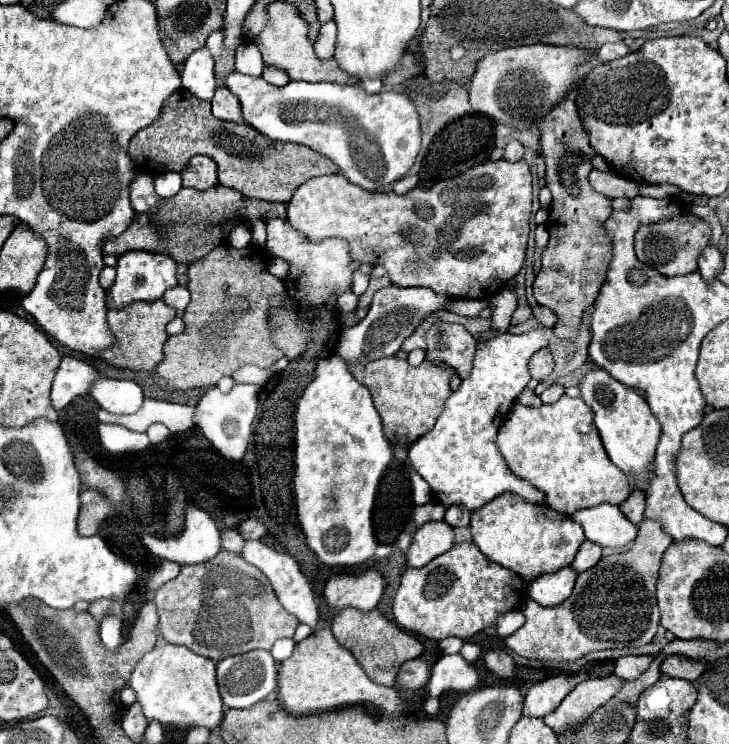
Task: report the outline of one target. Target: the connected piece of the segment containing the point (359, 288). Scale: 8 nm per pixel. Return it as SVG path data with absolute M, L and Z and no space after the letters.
M356 270L356 272L354 272L354 280L352 280L352 292L354 292L356 296L360 296L360 294L366 292L366 288L368 288L368 276L362 274L360 270Z

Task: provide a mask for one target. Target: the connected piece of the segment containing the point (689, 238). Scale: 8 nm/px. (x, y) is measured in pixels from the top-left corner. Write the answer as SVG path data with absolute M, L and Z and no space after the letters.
M694 214L676 216L660 224L648 224L636 232L636 256L664 276L684 276L698 270L698 256L710 242L710 226Z

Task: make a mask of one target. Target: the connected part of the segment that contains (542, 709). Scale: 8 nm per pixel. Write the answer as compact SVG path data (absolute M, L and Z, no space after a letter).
M556 674L536 682L524 700L524 716L546 716L552 712L576 686L574 674Z

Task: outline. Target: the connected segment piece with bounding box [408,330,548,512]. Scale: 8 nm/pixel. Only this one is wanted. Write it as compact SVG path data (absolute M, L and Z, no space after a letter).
M542 330L520 336L506 332L480 342L470 376L462 380L458 390L452 390L436 426L410 446L408 458L414 470L430 484L434 498L446 508L464 506L474 512L506 492L532 504L540 504L540 492L508 472L508 466L496 448L496 434L516 396L530 382L530 358L547 346L548 340Z

